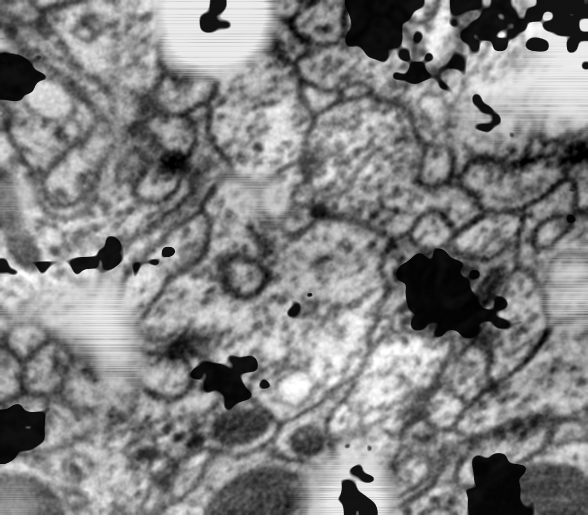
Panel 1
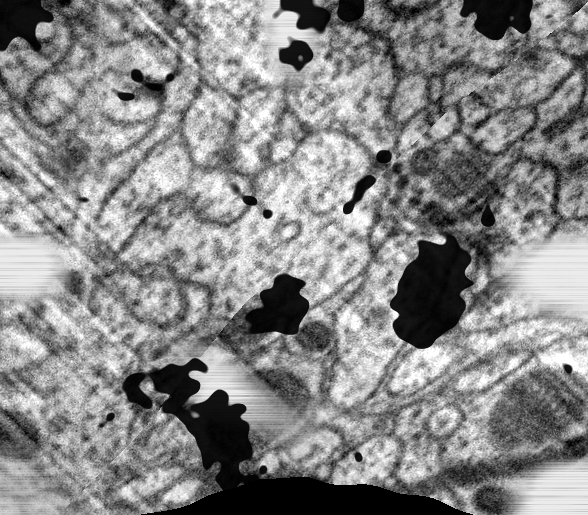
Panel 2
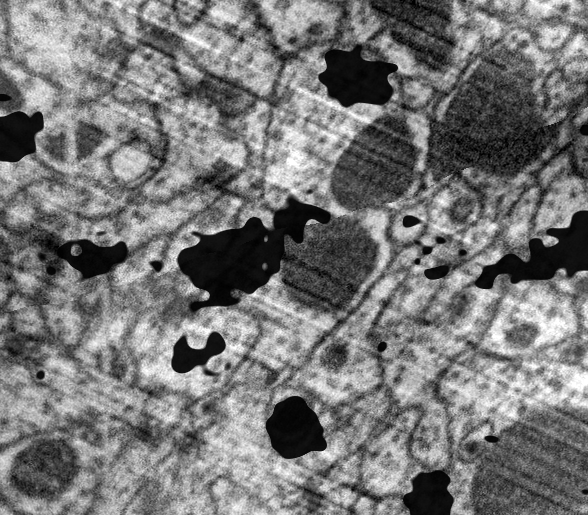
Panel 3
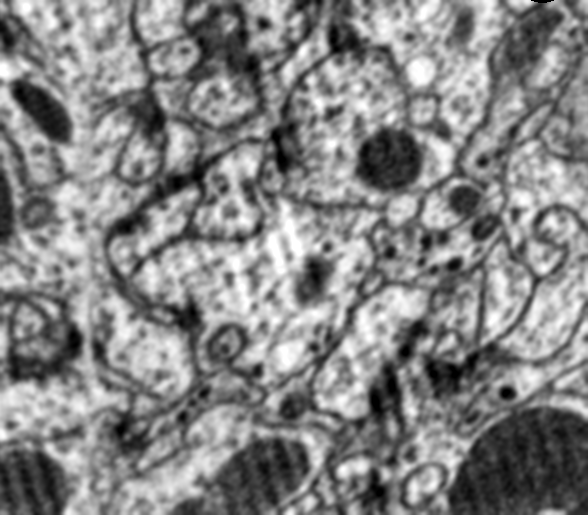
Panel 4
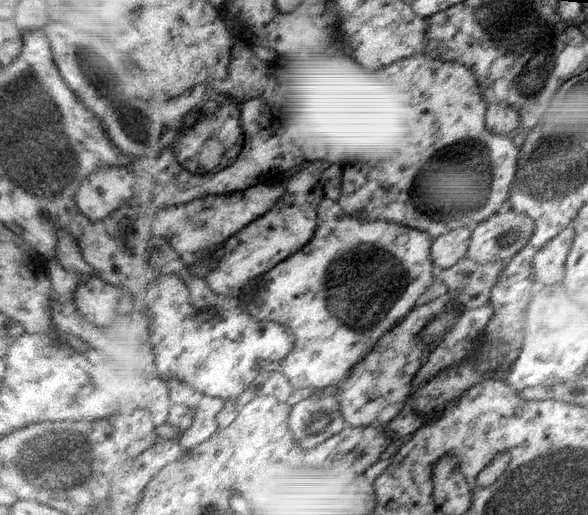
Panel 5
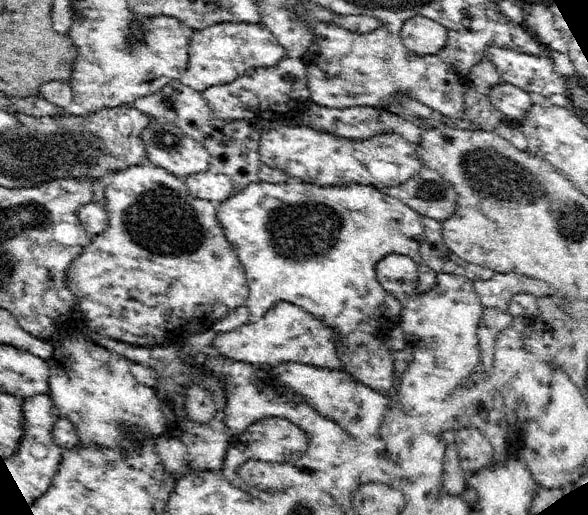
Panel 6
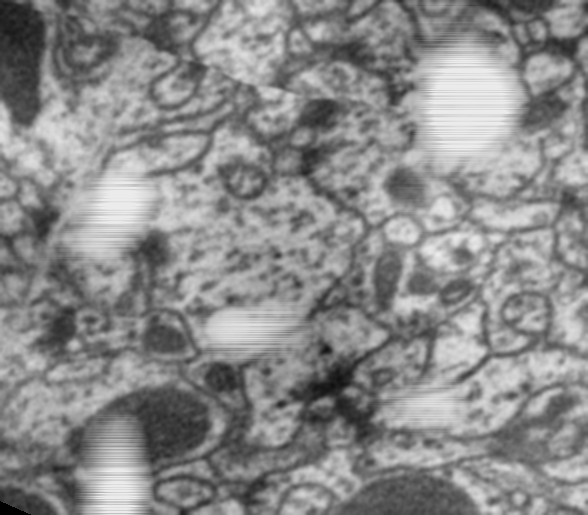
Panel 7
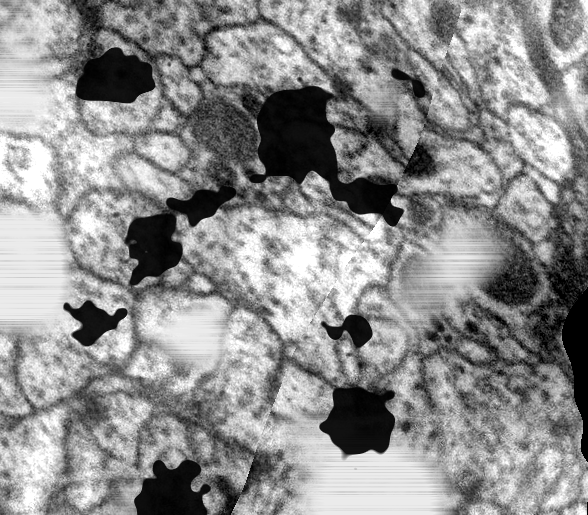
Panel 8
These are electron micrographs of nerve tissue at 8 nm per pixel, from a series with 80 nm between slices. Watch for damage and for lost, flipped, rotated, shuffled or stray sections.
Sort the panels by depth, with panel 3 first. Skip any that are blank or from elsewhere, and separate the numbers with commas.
3, 5, 6, 4, 7, 1, 2, 8

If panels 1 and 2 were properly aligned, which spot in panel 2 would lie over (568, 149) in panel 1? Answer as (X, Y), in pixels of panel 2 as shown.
(575, 44)

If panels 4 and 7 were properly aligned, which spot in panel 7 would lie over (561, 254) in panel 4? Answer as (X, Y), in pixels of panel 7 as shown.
(524, 344)

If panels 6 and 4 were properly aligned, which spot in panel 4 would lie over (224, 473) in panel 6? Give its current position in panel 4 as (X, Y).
(140, 91)

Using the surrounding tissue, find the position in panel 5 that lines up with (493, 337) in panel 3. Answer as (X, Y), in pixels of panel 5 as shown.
(519, 373)

